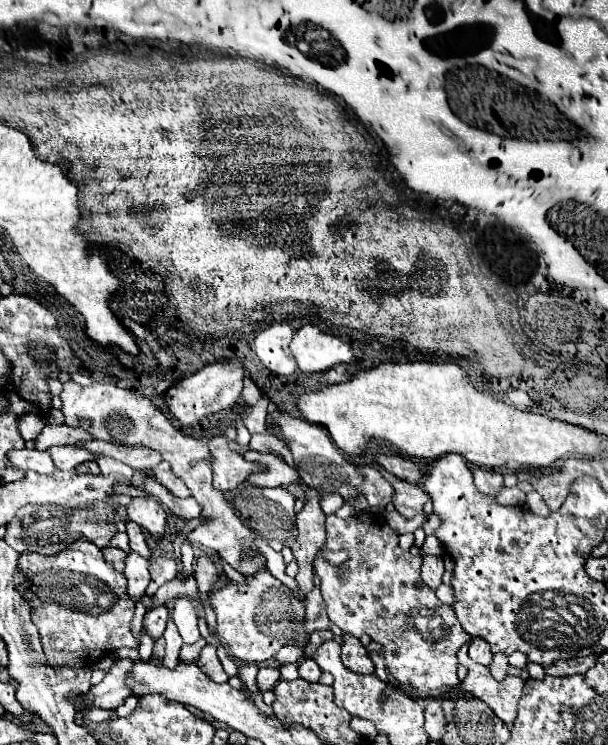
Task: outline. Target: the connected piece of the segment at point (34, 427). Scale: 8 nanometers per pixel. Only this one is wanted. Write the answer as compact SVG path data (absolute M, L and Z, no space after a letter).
M25 414L25 418L21 418L21 422L19 422L19 432L21 432L23 440L29 442L39 436L43 426L45 426L45 418L37 418L37 414Z

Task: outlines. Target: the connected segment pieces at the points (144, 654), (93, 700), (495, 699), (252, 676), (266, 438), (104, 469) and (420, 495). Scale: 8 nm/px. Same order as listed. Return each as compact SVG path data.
M142 626L141 632L143 639L138 647L138 652L140 654L141 660L145 661L151 656L155 643L151 640L151 638L149 638L149 636L147 636L147 632L144 626Z
M119 660L109 672L107 676L103 678L101 684L97 686L91 686L89 692L83 692L79 694L79 708L77 712L85 714L89 712L91 708L103 708L103 710L111 710L111 708L117 708L119 704L123 704L123 700L127 696L131 696L129 688L125 686L125 676L129 674L133 662L131 660Z
M461 646L461 650L457 652L457 660L459 660L459 664L463 664L467 668L467 678L459 682L455 692L471 694L473 698L477 698L477 700L485 702L489 708L493 708L495 714L505 724L513 722L517 716L517 702L523 692L523 680L515 678L515 676L507 676L503 682L495 680L487 666L475 664L469 658L465 646Z
M241 664L239 666L239 680L255 694L257 692L257 666L255 664Z
M269 433L253 434L250 440L250 450L257 450L263 453L276 452L283 456L284 460L287 460L287 464L293 468L293 456L290 450L284 445L284 443Z
M101 456L101 458L97 458L95 462L97 462L97 466L101 468L101 474L105 474L105 476L109 476L109 474L119 474L119 476L125 476L127 480L133 478L133 470L131 470L127 464L119 462L119 460Z
M379 468L379 472L391 482L391 486L395 488L395 508L399 514L403 514L405 518L413 518L417 514L423 514L425 512L425 504L429 502L429 496L425 494L423 488L419 486L413 486L413 484L407 484L399 478L395 478L393 474L385 472L383 468Z

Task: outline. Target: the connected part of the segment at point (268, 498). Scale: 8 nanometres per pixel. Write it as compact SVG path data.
M241 484L233 498L231 504L235 508L235 512L241 516L241 520L245 522L245 526L257 534L261 540L265 540L273 550L281 552L283 546L291 546L297 538L297 522L295 522L295 512L293 512L293 504L295 504L295 496L285 490L285 488L255 488L249 484Z

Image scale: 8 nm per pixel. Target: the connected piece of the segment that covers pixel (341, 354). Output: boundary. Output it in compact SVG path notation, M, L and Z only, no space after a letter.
M303 326L297 330L289 348L297 360L297 368L305 374L323 372L335 364L353 360L353 352L347 342L325 334L315 326Z

